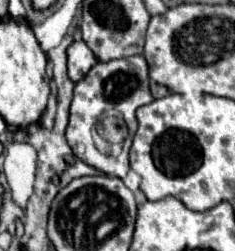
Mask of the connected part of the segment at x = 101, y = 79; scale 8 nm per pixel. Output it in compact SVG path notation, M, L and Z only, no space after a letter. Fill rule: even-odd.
M134 55L128 59L114 59L108 63L96 63L90 69L90 73L74 87L74 99L70 105L70 123L66 129L66 139L68 139L74 155L106 175L120 177L120 179L126 177L126 173L130 171L128 151L130 151L132 137L138 129L136 109L142 105L148 105L150 101L152 101L152 95L150 95L150 87L148 87L148 65L146 65L146 59L142 55ZM112 109L118 111L128 125L128 137L124 141L124 149L116 157L100 153L92 141L92 127L96 125L98 117L106 111L112 111Z

